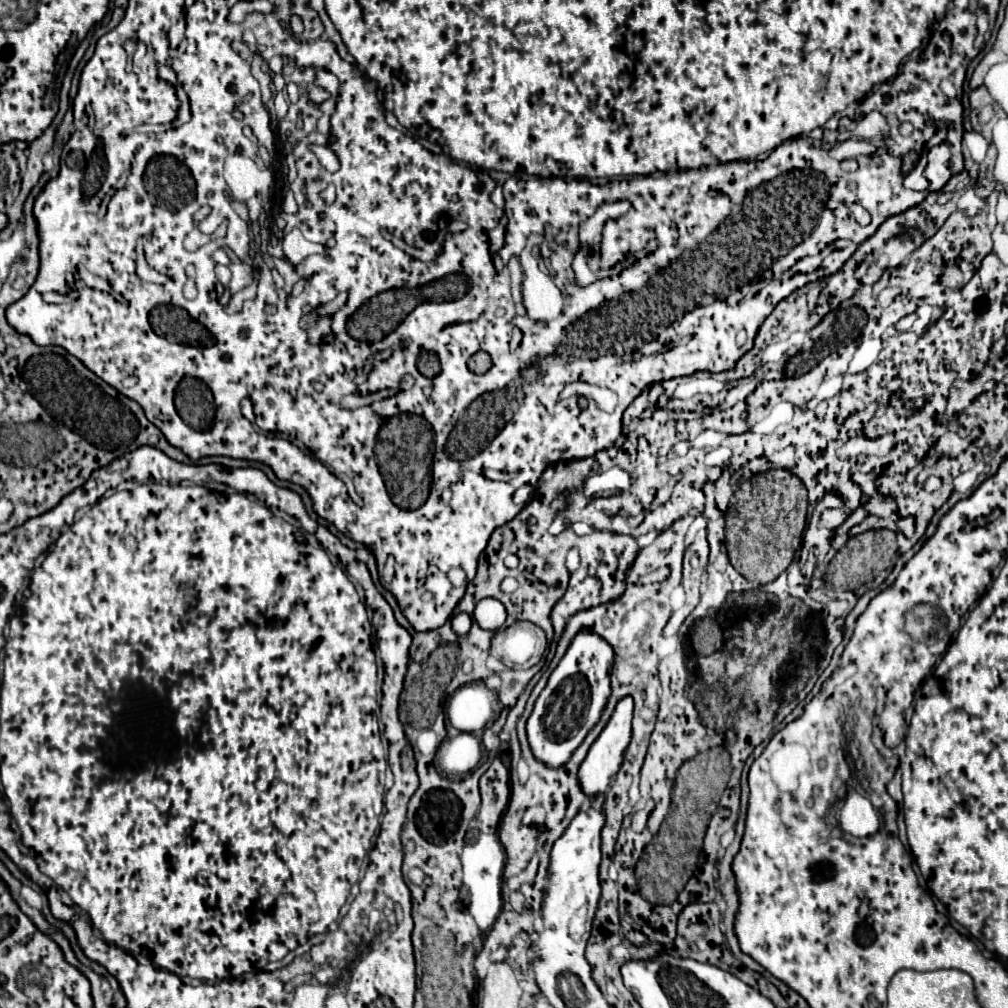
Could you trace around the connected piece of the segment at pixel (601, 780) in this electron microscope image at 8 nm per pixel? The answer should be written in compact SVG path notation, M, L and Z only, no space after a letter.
M630 696L618 700L618 704L616 704L616 708L614 708L614 714L610 716L608 724L604 726L604 730L600 732L600 736L598 736L596 742L592 744L592 748L590 748L590 752L588 752L588 756L586 756L586 760L582 762L582 766L580 766L580 770L578 770L580 786L582 786L582 790L584 790L592 800L594 800L596 796L602 796L602 794L608 790L610 776L612 776L614 772L618 772L618 768L620 768L622 752L624 752L624 748L628 746L628 742L630 742L630 732L632 732L632 728L630 728L632 708L634 708L634 704L632 704L632 698L630 698Z

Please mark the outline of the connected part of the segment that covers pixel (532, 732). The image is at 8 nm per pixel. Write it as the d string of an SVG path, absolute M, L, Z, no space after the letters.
M582 628L570 642L560 664L550 674L546 688L540 692L526 724L530 748L534 756L542 760L546 766L558 768L564 762L568 762L572 752L582 744L584 736L598 722L610 696L612 664L612 646L604 638L594 634L594 630Z

